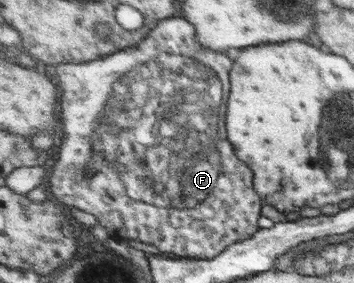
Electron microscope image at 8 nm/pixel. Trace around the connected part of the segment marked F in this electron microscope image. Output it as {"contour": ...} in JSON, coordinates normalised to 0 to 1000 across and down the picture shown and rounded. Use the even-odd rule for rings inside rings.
{"contour":[[[500,57],[500,64],[452,71],[449,85],[410,117],[410,127],[415,134],[398,148],[393,170],[370,170],[370,177],[353,170],[353,184],[325,177],[302,198],[232,216],[223,226],[181,219],[153,230],[153,251],[164,272],[161,300],[175,325],[169,410],[181,481],[178,512],[167,530],[167,562],[144,590],[133,622],[136,686],[167,703],[195,735],[212,731],[266,760],[280,792],[299,799],[322,837],[347,830],[362,845],[393,845],[398,855],[446,873],[460,901],[534,915],[599,915],[655,862],[706,845],[734,809],[732,770],[737,770],[737,721],[743,714],[740,693],[718,661],[718,608],[695,572],[672,555],[661,516],[641,495],[636,410],[641,410],[641,346],[647,346],[647,318],[653,318],[653,290],[647,290],[641,254],[653,254],[658,212],[641,191],[579,170],[559,145],[548,85],[540,85],[540,74],[528,71],[525,60]],[[427,438],[449,438],[449,473],[427,466]]]}

